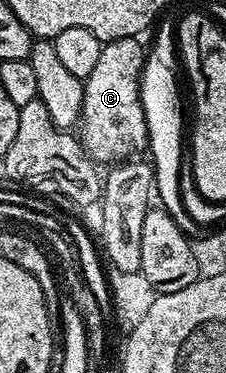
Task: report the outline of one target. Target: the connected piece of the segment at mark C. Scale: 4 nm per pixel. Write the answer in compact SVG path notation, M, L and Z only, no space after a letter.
M139 38L119 39L103 44L94 73L84 80L84 100L78 124L78 138L84 154L97 164L115 165L133 158L135 151L145 150L148 142L140 100L140 79L144 71L146 50Z

